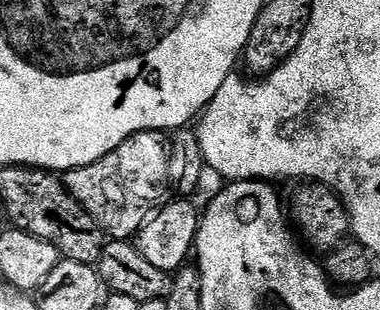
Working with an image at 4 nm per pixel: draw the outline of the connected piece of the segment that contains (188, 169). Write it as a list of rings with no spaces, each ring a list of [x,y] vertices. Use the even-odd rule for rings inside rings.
[[[186,129],[170,134],[141,131],[132,135],[103,159],[65,172],[66,187],[111,240],[133,240],[150,218],[168,204],[190,197],[197,189],[200,152],[195,146],[195,136],[188,132]],[[146,167],[150,171],[158,171],[158,175],[146,175]]]

